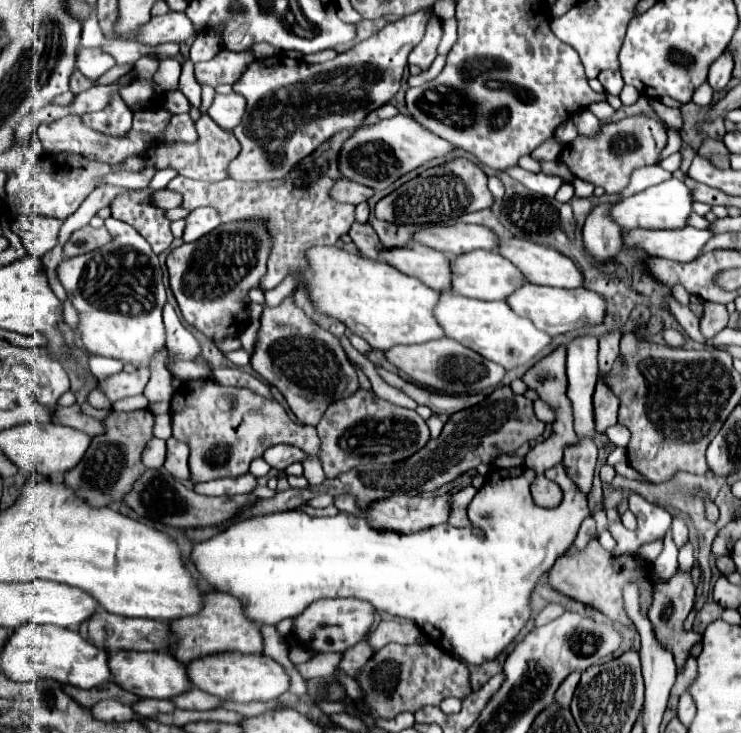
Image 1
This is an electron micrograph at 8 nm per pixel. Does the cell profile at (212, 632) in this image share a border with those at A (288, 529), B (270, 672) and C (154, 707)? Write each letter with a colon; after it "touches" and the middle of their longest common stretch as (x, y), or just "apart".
A: touches (241, 606)
B: touches (221, 652)
C: apart

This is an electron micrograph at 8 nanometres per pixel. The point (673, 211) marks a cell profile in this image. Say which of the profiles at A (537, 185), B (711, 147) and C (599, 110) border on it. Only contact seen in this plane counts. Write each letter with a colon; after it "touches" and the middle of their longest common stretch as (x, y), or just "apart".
A: apart
B: apart
C: apart

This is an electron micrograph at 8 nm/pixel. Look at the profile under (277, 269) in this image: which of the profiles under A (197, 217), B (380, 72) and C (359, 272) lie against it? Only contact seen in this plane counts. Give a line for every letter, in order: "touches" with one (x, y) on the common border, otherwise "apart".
A: touches (212, 208)
B: touches (294, 167)
C: touches (303, 264)

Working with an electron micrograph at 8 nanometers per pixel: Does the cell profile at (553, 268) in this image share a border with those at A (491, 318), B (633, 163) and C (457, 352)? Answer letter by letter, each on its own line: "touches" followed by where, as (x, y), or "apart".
A: apart
B: apart
C: apart

